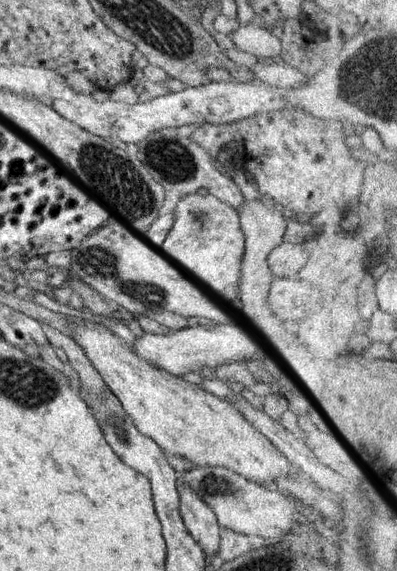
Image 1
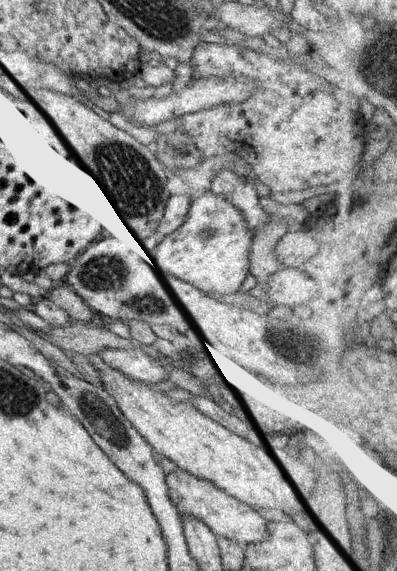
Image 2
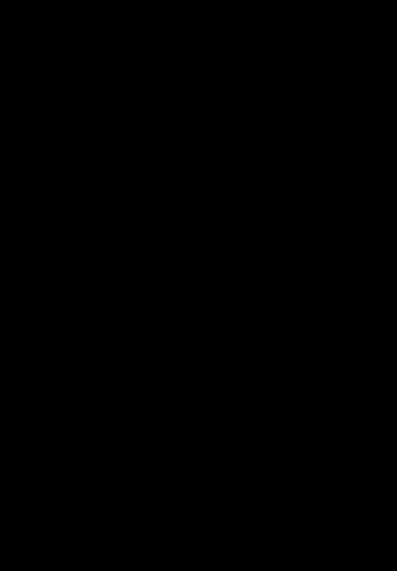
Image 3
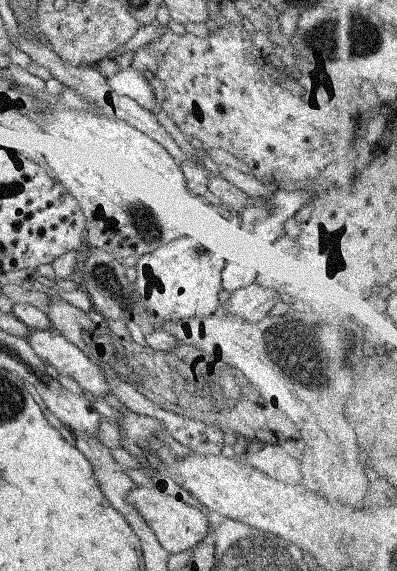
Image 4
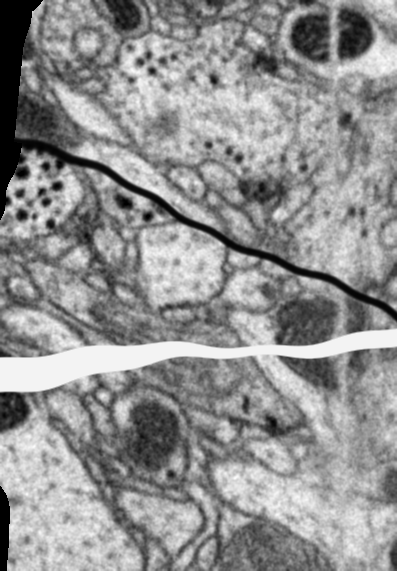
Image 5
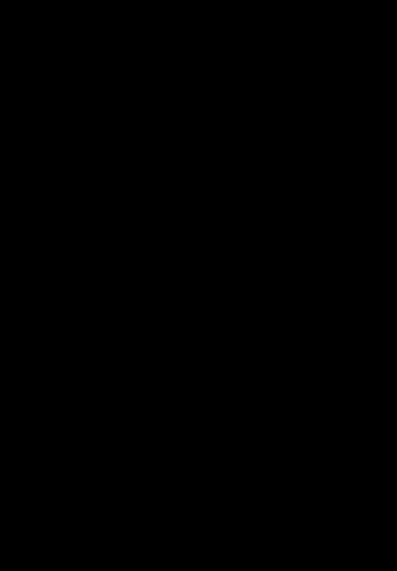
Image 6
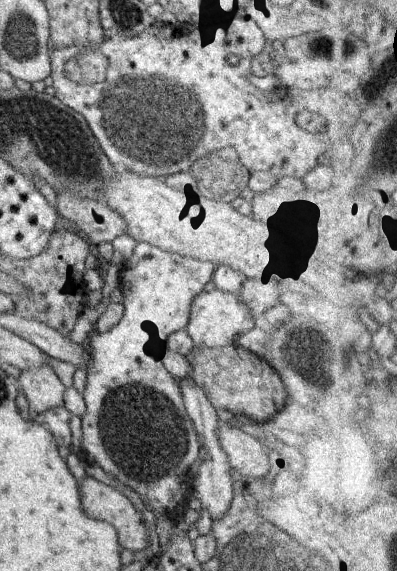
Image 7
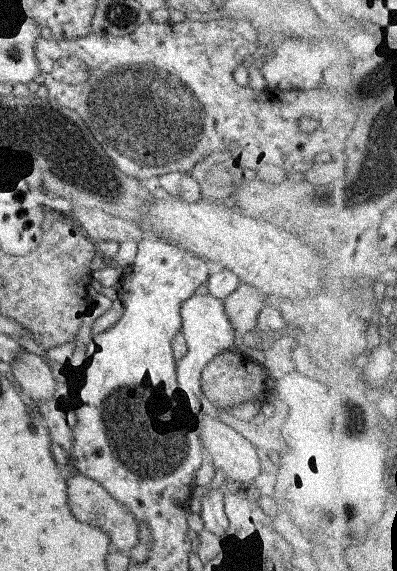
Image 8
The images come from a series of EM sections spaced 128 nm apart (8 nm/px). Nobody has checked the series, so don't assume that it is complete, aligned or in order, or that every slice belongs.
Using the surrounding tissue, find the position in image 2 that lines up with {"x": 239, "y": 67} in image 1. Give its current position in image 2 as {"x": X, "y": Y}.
{"x": 253, "y": 49}

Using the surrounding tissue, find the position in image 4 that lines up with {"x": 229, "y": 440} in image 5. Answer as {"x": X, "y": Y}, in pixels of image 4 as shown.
{"x": 221, "y": 450}

